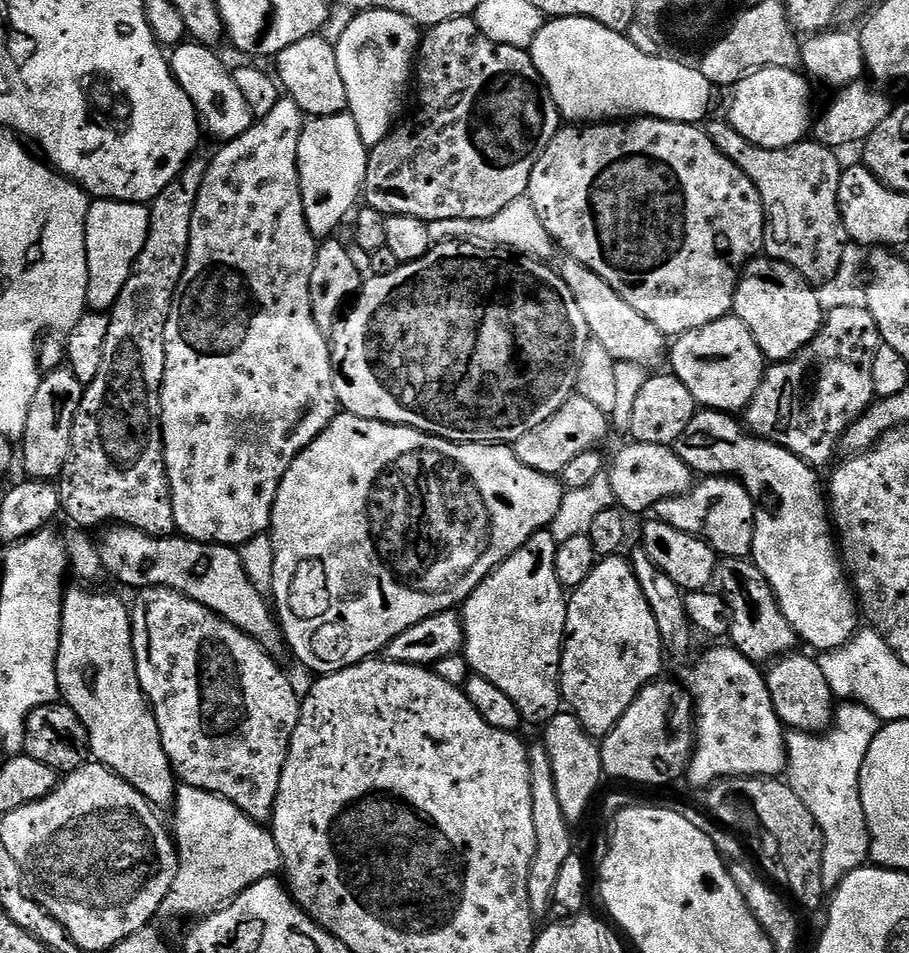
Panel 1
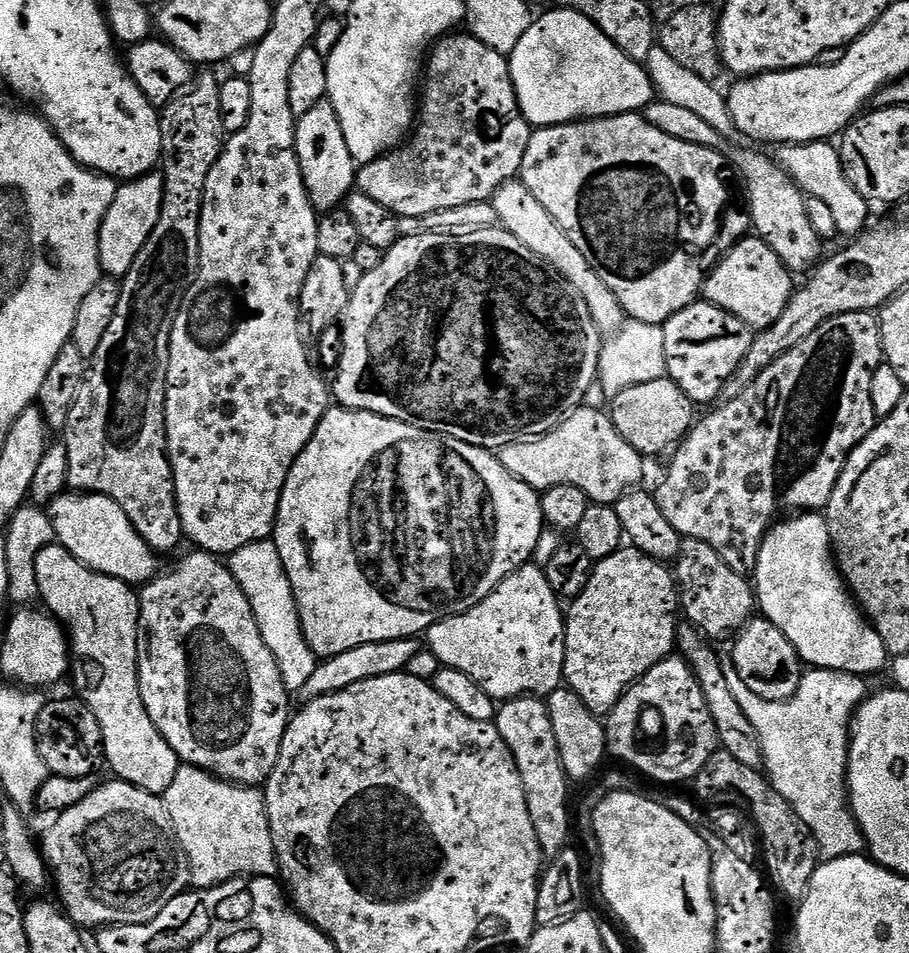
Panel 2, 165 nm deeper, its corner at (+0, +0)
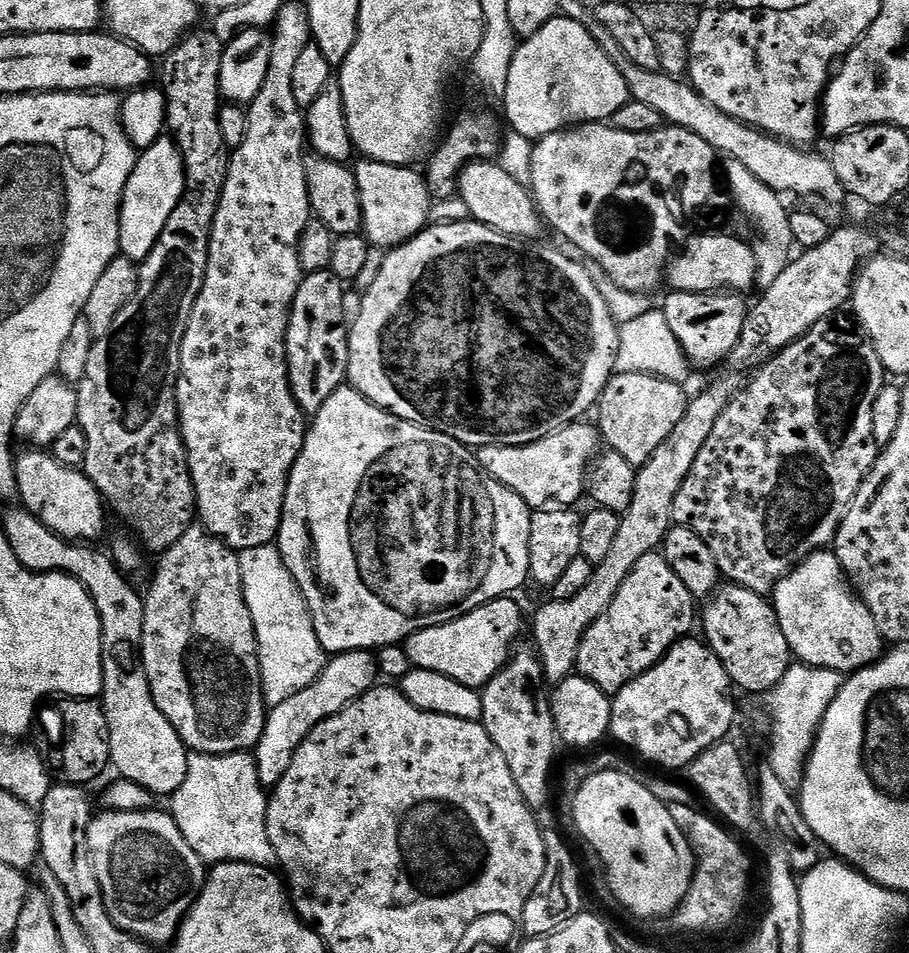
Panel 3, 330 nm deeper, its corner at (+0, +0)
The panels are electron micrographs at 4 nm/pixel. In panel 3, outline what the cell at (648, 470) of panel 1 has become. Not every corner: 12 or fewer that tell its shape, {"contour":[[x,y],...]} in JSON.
{"contour":[[577,422],[476,461],[529,508],[576,506],[601,448]]}

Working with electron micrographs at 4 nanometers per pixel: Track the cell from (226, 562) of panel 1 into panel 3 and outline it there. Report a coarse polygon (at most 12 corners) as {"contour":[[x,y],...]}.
{"contour":[[48,450],[15,457],[21,505],[63,540],[96,542],[106,501]]}

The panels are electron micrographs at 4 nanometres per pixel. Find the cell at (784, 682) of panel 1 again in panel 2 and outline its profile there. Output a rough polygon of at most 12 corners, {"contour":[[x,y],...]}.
{"contour":[[753,618],[735,637],[734,675],[782,702],[800,686],[790,638]]}

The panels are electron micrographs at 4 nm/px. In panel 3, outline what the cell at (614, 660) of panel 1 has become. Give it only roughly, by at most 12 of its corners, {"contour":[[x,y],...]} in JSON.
{"contour":[[646,554],[586,630],[576,672],[615,694],[698,620]]}

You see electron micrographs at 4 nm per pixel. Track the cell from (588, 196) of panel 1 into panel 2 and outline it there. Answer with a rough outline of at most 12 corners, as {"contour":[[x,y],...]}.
{"contour":[[640,112],[536,128],[518,180],[625,317],[745,235],[723,151]]}

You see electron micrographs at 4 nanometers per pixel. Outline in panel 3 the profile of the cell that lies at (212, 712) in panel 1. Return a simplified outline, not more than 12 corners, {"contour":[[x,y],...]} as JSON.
{"contour":[[192,525],[144,596],[150,694],[193,753],[268,721],[239,555]]}

